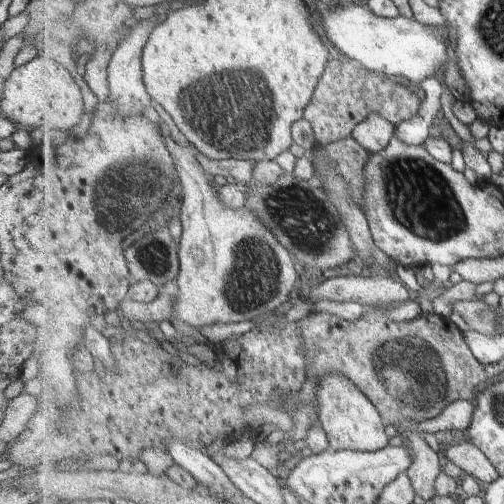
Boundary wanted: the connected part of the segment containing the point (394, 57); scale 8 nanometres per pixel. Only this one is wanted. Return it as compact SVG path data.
M352 2L337 8L320 7L320 14L327 38L343 53L344 58L357 62L369 71L406 78L417 85L427 78L444 82L449 50L447 38L435 25L422 24L416 17L391 19L377 16L368 5L358 6Z

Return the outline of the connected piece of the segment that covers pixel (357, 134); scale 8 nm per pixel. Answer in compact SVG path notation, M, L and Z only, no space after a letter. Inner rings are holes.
M373 113L353 128L351 138L357 140L370 154L377 154L390 144L395 128L396 126L384 116Z

